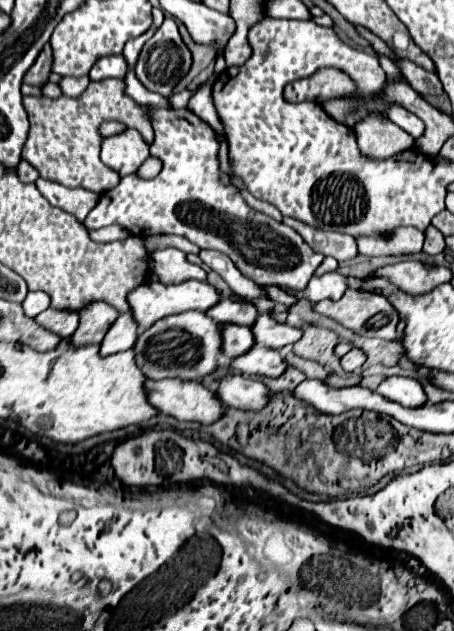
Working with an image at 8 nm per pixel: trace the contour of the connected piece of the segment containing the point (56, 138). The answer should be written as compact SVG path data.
M116 78L90 82L78 98L60 96L52 100L46 96L26 96L24 108L30 118L30 132L22 148L22 156L40 172L44 180L54 180L66 188L84 188L96 194L102 194L120 182L120 174L100 160L100 124L106 120L120 120L138 132L152 132L150 108L134 104L134 100L124 94L122 80Z

